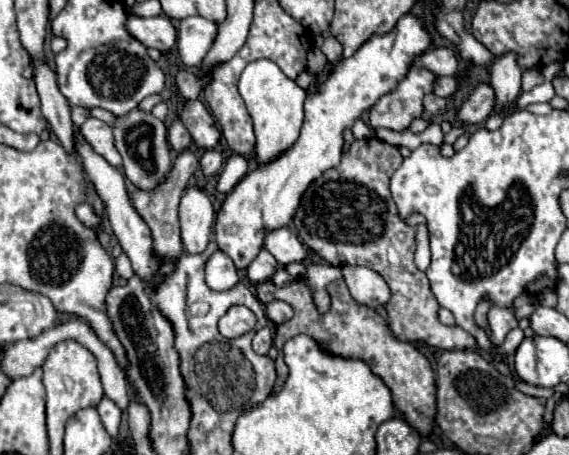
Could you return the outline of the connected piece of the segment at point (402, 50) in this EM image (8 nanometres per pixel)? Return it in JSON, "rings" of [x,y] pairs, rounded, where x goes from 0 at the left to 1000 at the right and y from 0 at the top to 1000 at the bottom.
{"rings":[[[705,37],[694,68],[680,77],[659,77],[620,125],[603,130],[578,169],[564,182],[554,209],[536,218],[536,266],[522,314],[469,363],[455,363],[445,380],[431,385],[413,415],[399,429],[378,486],[378,530],[392,556],[399,556],[417,591],[434,591],[448,560],[462,543],[466,503],[501,499],[540,407],[568,376],[589,367],[599,349],[603,284],[649,240],[673,204],[694,196],[694,187],[715,165],[722,134],[754,108],[754,73],[743,64],[733,37]]]}

